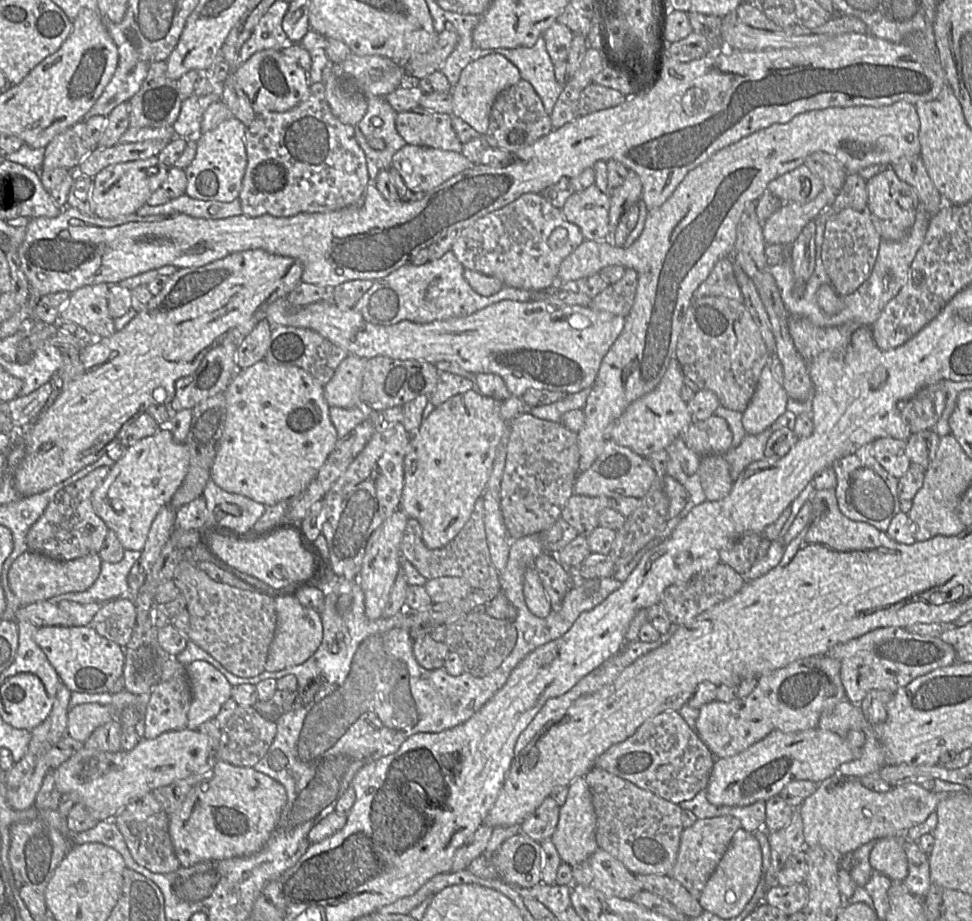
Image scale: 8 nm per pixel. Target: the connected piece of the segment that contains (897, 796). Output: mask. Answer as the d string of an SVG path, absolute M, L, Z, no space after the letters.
M837 774L819 783L815 792L797 808L803 822L805 848L821 846L838 854L845 854L854 852L876 838L903 835L909 828L923 823L935 812L938 803L950 795L946 792L925 790L917 783L900 784L887 792L879 793L867 789L856 778L844 778Z

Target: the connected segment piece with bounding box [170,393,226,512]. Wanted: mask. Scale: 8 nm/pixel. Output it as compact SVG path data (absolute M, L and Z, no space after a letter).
M224 393L212 396L196 405L192 410L190 430L185 440L189 449L189 466L185 478L171 500L174 512L189 502L202 496L210 480L211 468L219 448L226 418L226 400Z

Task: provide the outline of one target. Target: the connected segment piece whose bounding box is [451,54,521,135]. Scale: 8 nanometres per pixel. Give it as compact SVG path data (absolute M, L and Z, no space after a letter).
M490 54L470 62L461 72L452 88L453 108L451 115L462 119L481 135L489 126L492 105L500 92L521 80L519 69L502 54Z

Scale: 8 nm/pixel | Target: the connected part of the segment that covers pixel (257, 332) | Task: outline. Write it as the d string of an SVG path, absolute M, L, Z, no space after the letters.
M263 319L242 339L236 353L238 369L250 367L264 359L270 343L271 330L269 322Z

